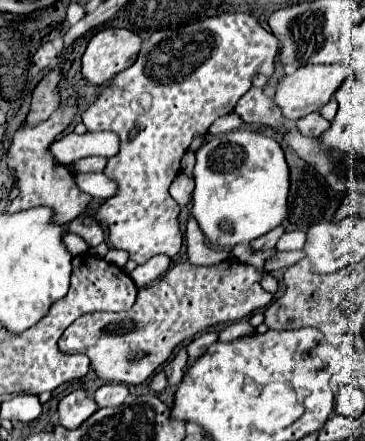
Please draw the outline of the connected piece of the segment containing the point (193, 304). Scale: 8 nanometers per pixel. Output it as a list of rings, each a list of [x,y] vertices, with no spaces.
[[[226,259],[212,267],[192,267],[188,263],[172,265],[170,271],[154,285],[148,285],[138,291],[136,303],[126,313],[88,313],[78,317],[60,337],[58,347],[64,353],[82,353],[90,359],[90,369],[96,373],[96,377],[110,381],[110,383],[124,383],[124,385],[138,385],[144,383],[152,373],[168,361],[174,347],[180,345],[184,339],[192,339],[196,333],[220,325],[220,323],[232,323],[248,317],[250,313],[264,309],[272,301],[272,293],[264,291],[260,285],[262,275],[246,263],[240,263],[236,259]]]

